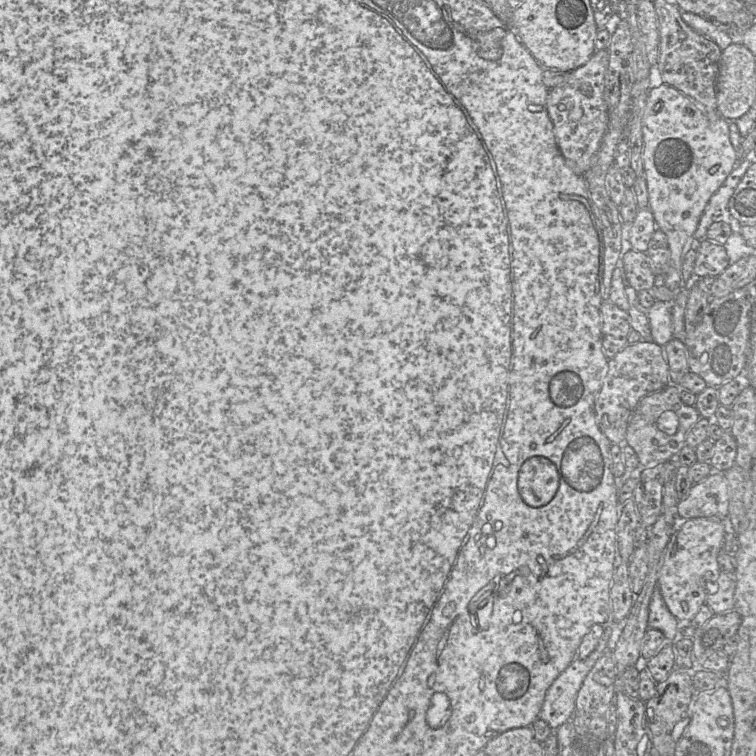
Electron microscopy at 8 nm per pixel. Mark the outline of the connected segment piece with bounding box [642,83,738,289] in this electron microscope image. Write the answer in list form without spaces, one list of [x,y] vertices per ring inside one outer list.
[[[664,83],[648,92],[642,133],[648,208],[657,229],[667,236],[671,252],[669,270],[663,278],[658,278],[658,283],[678,289],[684,285],[684,248],[694,238],[710,198],[738,163],[738,151],[730,142],[728,120],[721,117],[717,110],[706,110],[681,91]]]

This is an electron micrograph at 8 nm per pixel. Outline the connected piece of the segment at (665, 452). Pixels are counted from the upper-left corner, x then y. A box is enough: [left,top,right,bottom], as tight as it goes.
[625,383,701,469]

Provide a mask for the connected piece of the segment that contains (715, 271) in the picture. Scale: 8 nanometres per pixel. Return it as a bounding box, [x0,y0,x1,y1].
[694,239,730,277]

